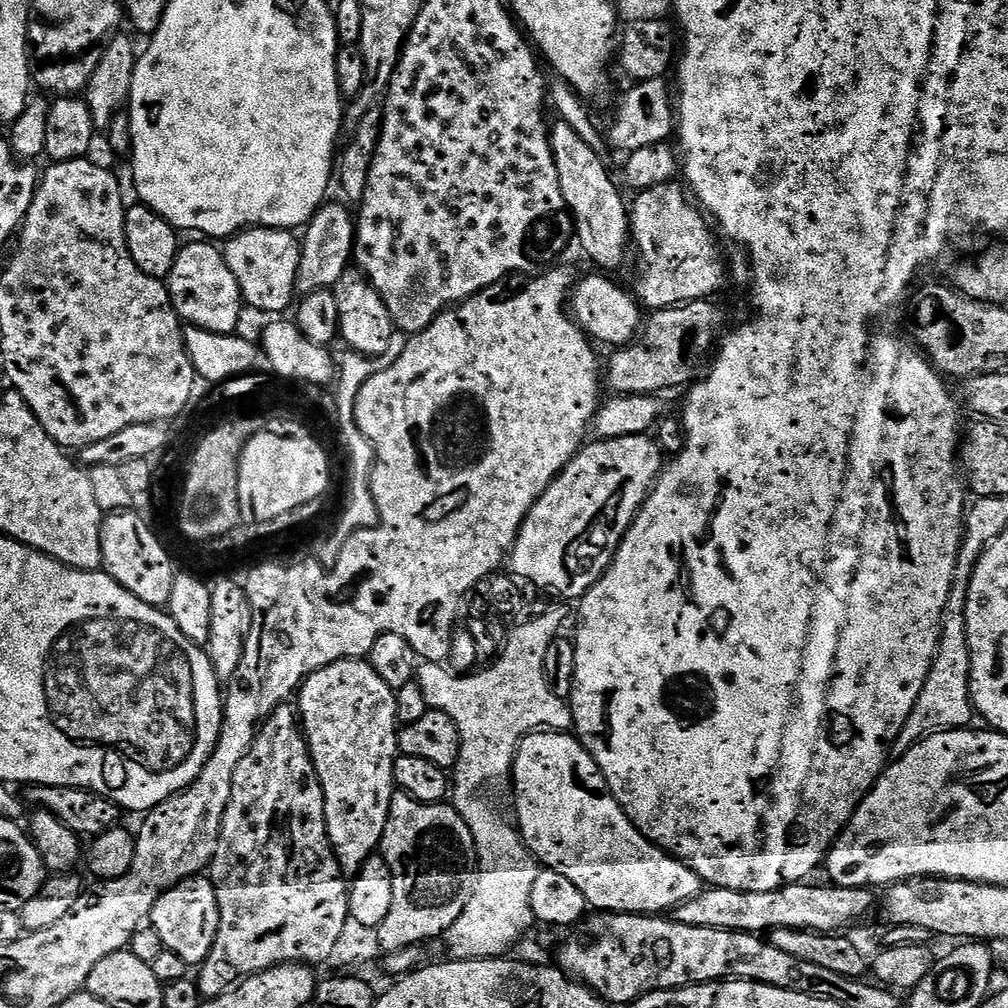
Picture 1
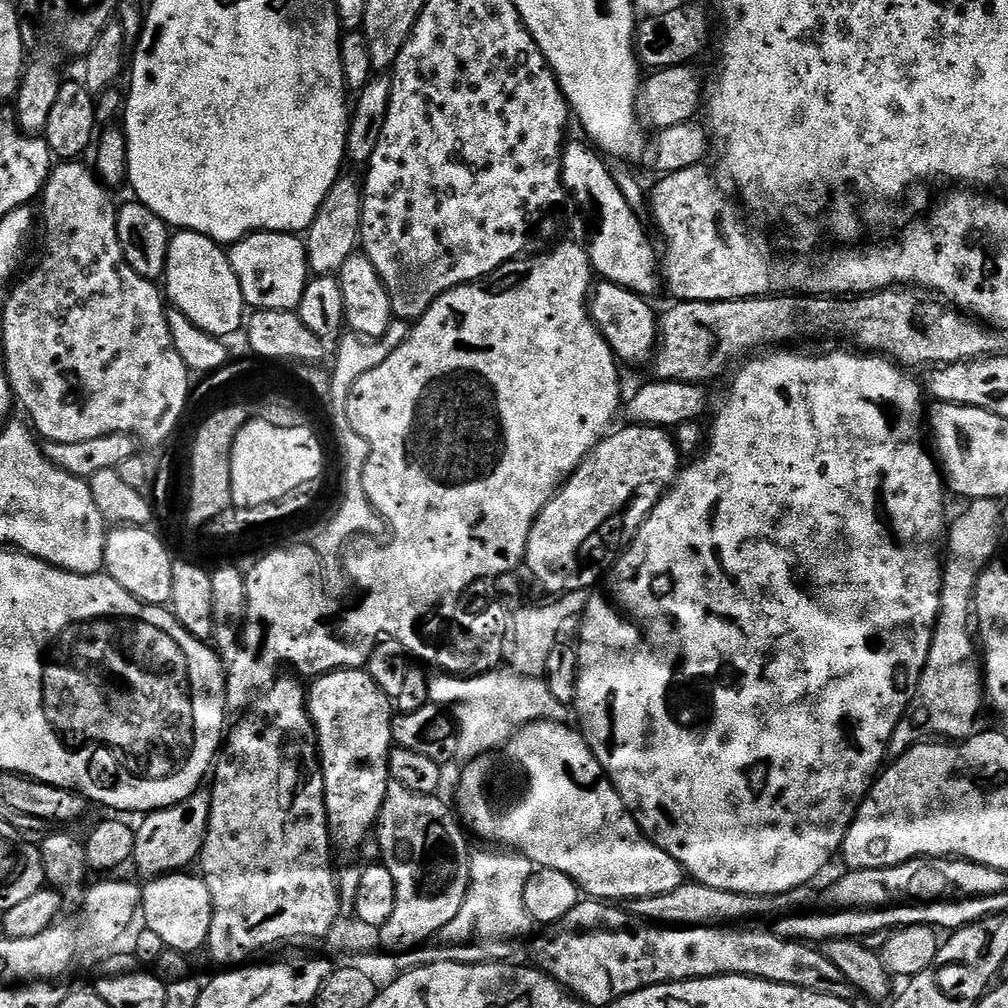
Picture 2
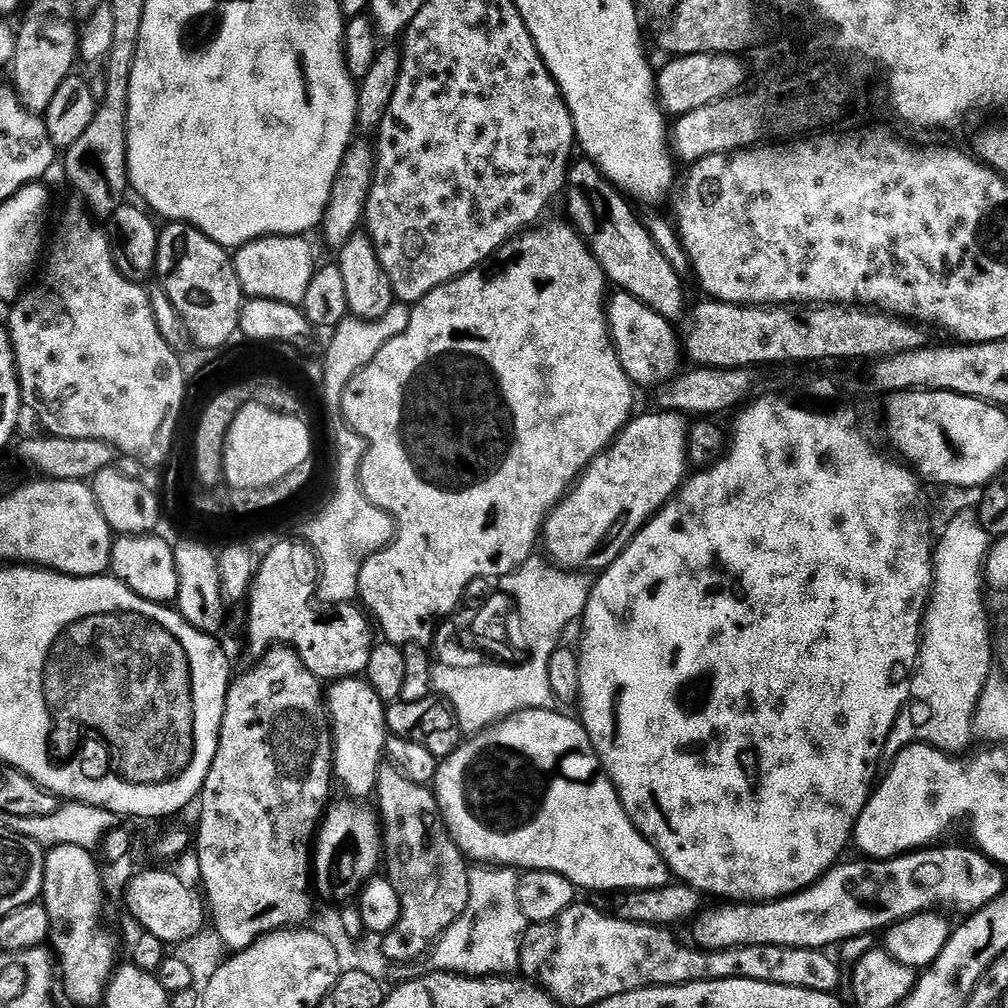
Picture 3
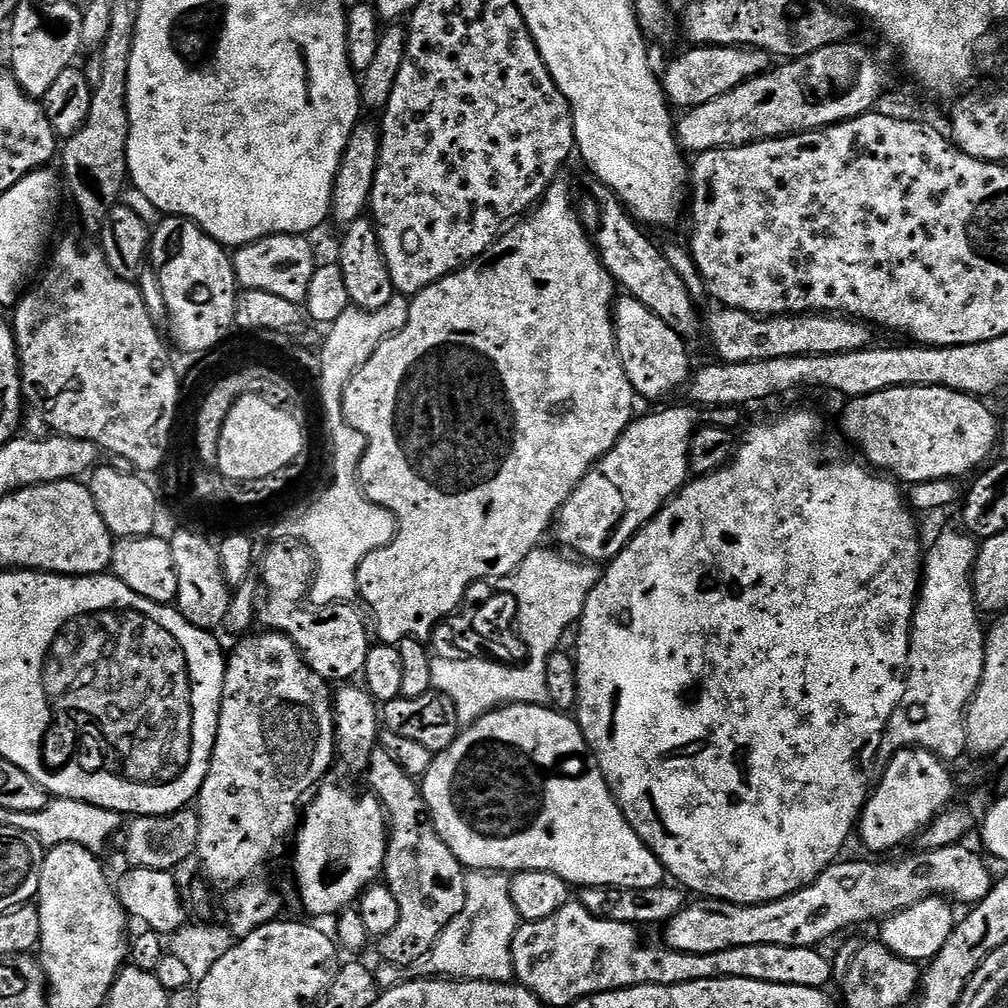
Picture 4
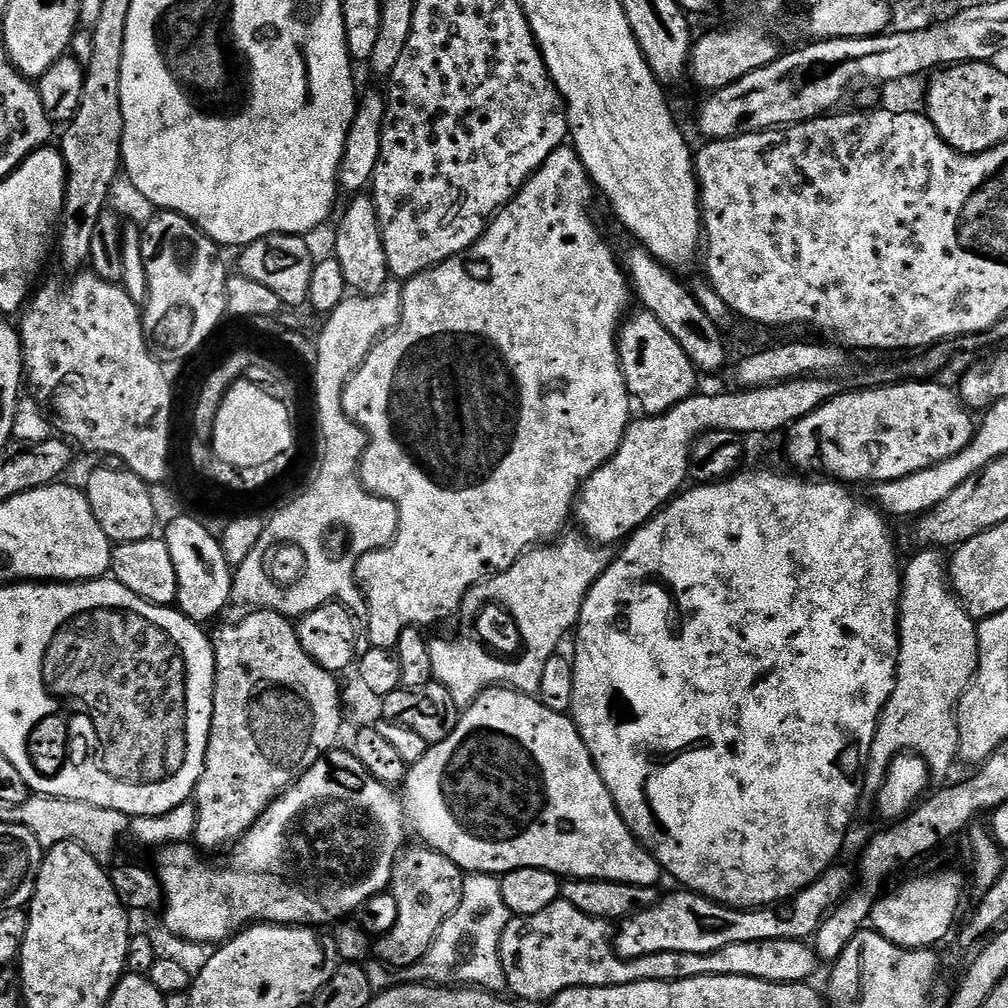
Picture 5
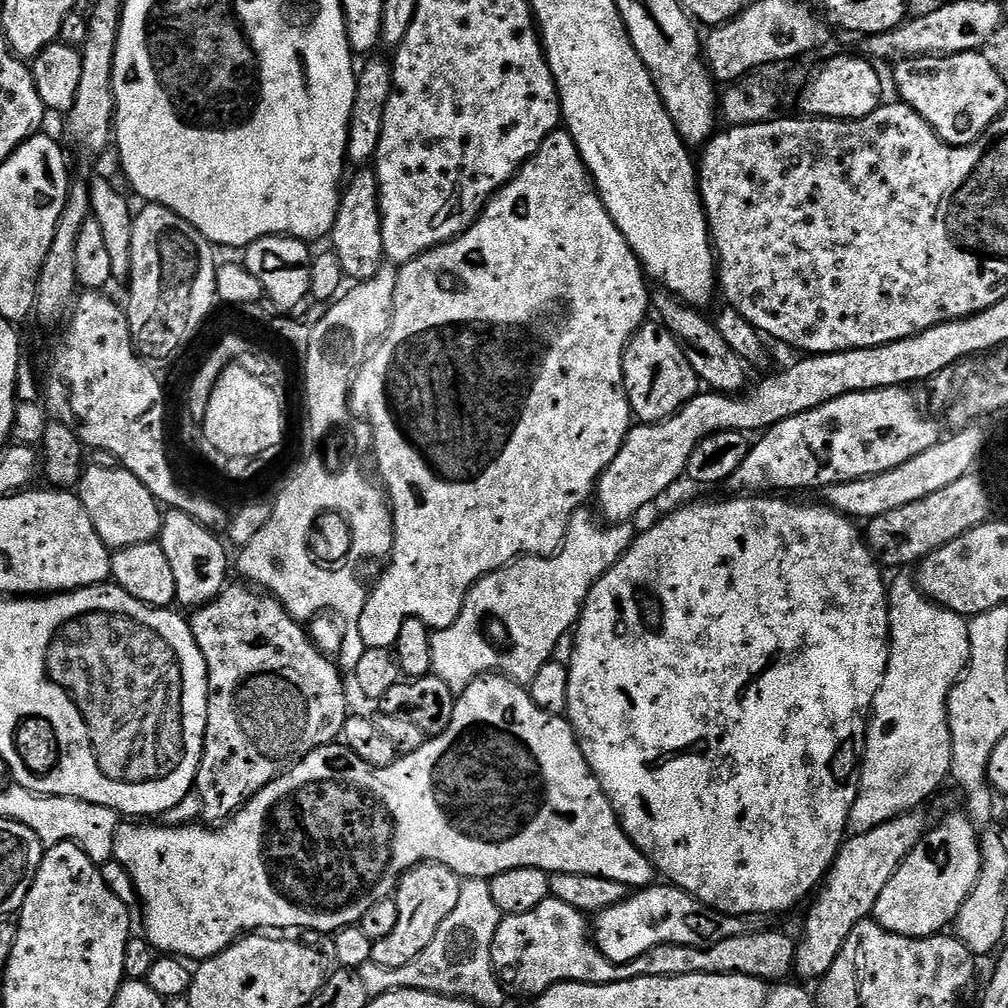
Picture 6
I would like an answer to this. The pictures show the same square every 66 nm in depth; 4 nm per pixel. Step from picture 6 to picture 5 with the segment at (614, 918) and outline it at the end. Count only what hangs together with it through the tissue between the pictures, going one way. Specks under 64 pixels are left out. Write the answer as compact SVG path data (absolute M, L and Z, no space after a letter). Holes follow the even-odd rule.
M833 866L828 871L823 872L818 880L813 882L809 888L803 890L786 900L782 904L775 906L765 906L762 908L731 908L725 904L714 902L705 896L699 896L697 892L687 890L676 890L661 895L657 904L650 906L641 912L635 912L632 916L625 917L619 921L614 932L614 943L616 953L624 960L637 960L650 954L662 954L663 952L673 952L674 954L710 954L714 950L722 950L722 946L734 945L737 942L770 942L771 940L802 940L807 941L815 937L820 924L828 916L829 912L852 891L854 887L854 872L848 868Z

